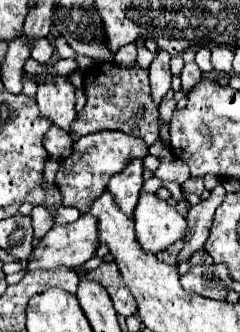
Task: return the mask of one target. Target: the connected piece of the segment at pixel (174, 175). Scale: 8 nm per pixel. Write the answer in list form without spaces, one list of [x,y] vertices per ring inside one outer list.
[[[160,139],[148,149],[148,153],[154,155],[160,161],[160,167],[156,169],[156,177],[158,179],[182,183],[182,181],[186,181],[190,177],[188,167],[184,167],[184,163],[168,147],[164,146]]]

